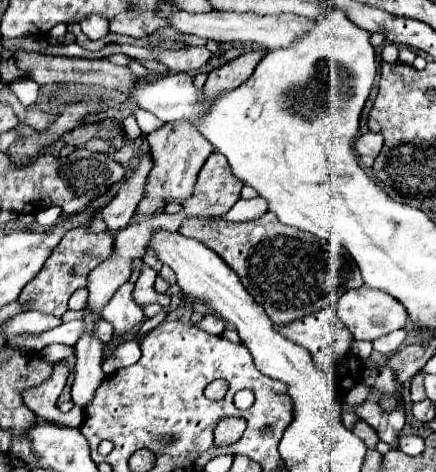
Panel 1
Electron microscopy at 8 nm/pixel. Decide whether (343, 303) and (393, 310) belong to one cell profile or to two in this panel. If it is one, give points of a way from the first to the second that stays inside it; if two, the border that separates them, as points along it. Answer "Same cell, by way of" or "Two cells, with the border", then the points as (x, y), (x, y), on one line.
Same cell, by way of (345, 302), (362, 307)

